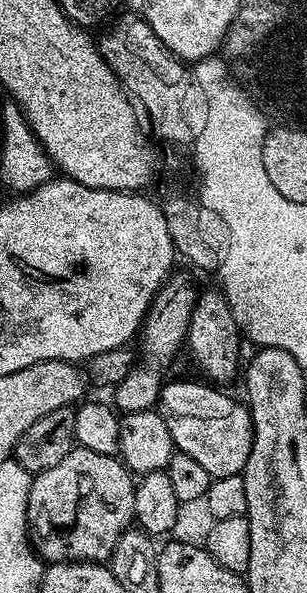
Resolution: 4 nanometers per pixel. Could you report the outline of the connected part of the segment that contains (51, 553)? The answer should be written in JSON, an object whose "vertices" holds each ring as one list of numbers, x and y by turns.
{"vertices":[[74,446,52,469,38,471,29,484,27,528,31,546,46,564,70,561,105,561,113,554,119,537,130,530,135,513,135,479,117,455,91,453,91,449]]}

